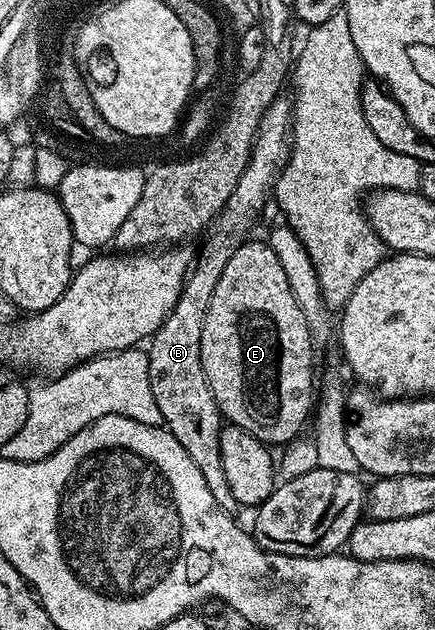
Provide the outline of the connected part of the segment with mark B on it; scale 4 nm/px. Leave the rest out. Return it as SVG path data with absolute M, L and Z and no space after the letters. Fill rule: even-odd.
M277 97L273 104L269 104L269 108L265 108L249 164L245 172L241 172L241 180L237 180L237 188L233 188L233 196L229 196L212 230L202 239L203 247L198 247L197 257L185 280L181 296L177 304L173 304L173 312L169 312L161 328L157 328L157 332L151 335L147 350L149 384L153 384L153 400L157 400L157 408L161 408L163 426L175 437L177 444L189 452L201 476L205 476L205 484L209 484L213 500L217 500L217 504L221 504L221 508L228 512L234 511L237 504L233 500L233 492L229 492L225 468L221 465L221 432L225 419L219 413L219 405L209 388L201 364L201 328L205 328L205 312L209 312L209 300L213 300L217 280L221 280L221 272L225 272L229 256L237 252L242 242L248 241L250 234L247 233L254 228L263 205L272 197L279 171L287 167L287 158L291 155L292 117L293 102L290 97Z

